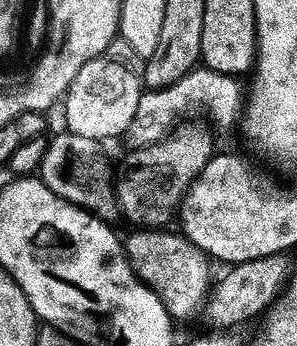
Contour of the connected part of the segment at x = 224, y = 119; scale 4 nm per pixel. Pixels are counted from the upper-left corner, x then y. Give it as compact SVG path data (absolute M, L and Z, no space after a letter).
M199 67L190 73L182 82L162 92L145 91L138 105L134 122L126 135L126 142L132 150L149 148L173 135L174 129L181 123L180 116L196 116L201 112L220 132L228 132L243 119L246 107L246 92L242 90L241 81L233 76L223 76L209 68Z

